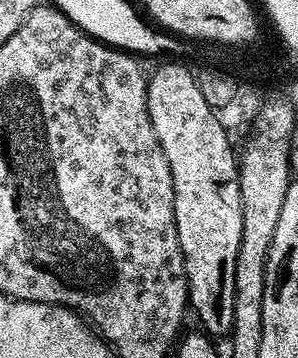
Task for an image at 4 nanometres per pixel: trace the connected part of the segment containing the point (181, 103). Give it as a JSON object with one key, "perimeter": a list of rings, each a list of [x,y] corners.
{"perimeter":[[[161,65],[152,74],[151,72],[147,77],[147,111],[151,115],[151,127],[155,127],[155,135],[159,139],[159,147],[163,147],[163,155],[167,155],[167,167],[171,167],[171,179],[173,180],[173,198],[175,199],[175,227],[177,228],[177,234],[179,235],[179,247],[181,248],[181,254],[185,260],[185,277],[189,281],[189,305],[197,312],[197,317],[201,320],[200,328],[204,330],[210,338],[218,339],[217,337],[228,338],[233,331],[233,316],[235,315],[235,259],[239,259],[239,239],[243,239],[243,207],[241,206],[241,192],[239,191],[239,161],[235,156],[235,149],[233,153],[233,145],[229,142],[229,133],[221,126],[221,121],[215,110],[209,106],[207,99],[203,99],[203,91],[199,91],[199,83],[195,73],[192,73],[185,65]]]}

